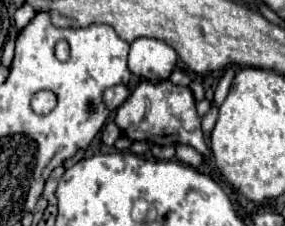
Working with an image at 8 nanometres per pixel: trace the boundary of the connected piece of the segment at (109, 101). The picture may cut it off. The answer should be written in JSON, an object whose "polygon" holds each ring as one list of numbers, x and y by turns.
{"polygon":[[116,85,116,87,106,89,104,95,102,95,102,99,104,99,104,103,106,103,106,107,110,111,116,111,126,101,128,95,130,95,130,89,126,85]]}

